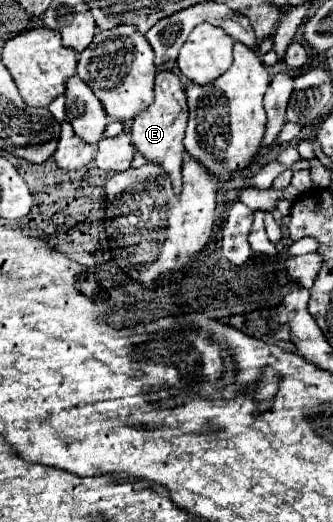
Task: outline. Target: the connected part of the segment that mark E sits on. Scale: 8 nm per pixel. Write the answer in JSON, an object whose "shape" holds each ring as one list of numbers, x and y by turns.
{"shape":[[162,70,156,74,154,82,154,92,156,98,154,102,140,112,132,120,132,142,134,146,150,160,150,162,160,162,162,168,170,174,172,184,176,188,176,194,180,192,180,166,182,166,182,154,184,154,184,130,186,130,186,120,188,120,188,106,186,106,186,96,184,96,184,84,178,74,170,70]]}

